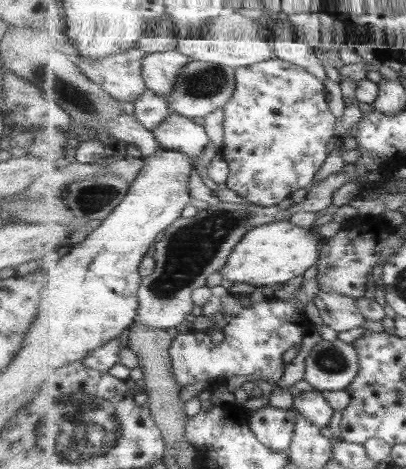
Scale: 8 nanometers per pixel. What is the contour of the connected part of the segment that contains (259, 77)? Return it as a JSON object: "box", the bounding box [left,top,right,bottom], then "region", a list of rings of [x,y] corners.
{"box":[222,57,338,207],"region":[[[273,57],[267,61],[254,63],[253,65],[238,67],[236,69],[236,88],[233,97],[224,105],[225,126],[224,133],[224,146],[222,147],[222,155],[229,162],[230,174],[226,186],[229,190],[235,192],[235,194],[241,196],[247,202],[253,202],[254,204],[263,207],[273,207],[279,205],[283,199],[287,197],[291,198],[291,195],[299,189],[309,189],[313,186],[313,179],[317,175],[321,166],[325,163],[328,155],[331,151],[327,150],[327,143],[329,139],[335,135],[335,125],[337,125],[338,117],[332,112],[328,102],[328,96],[326,89],[324,88],[324,82],[321,78],[315,77],[309,70],[306,70],[300,65],[282,60],[281,58]]]}

